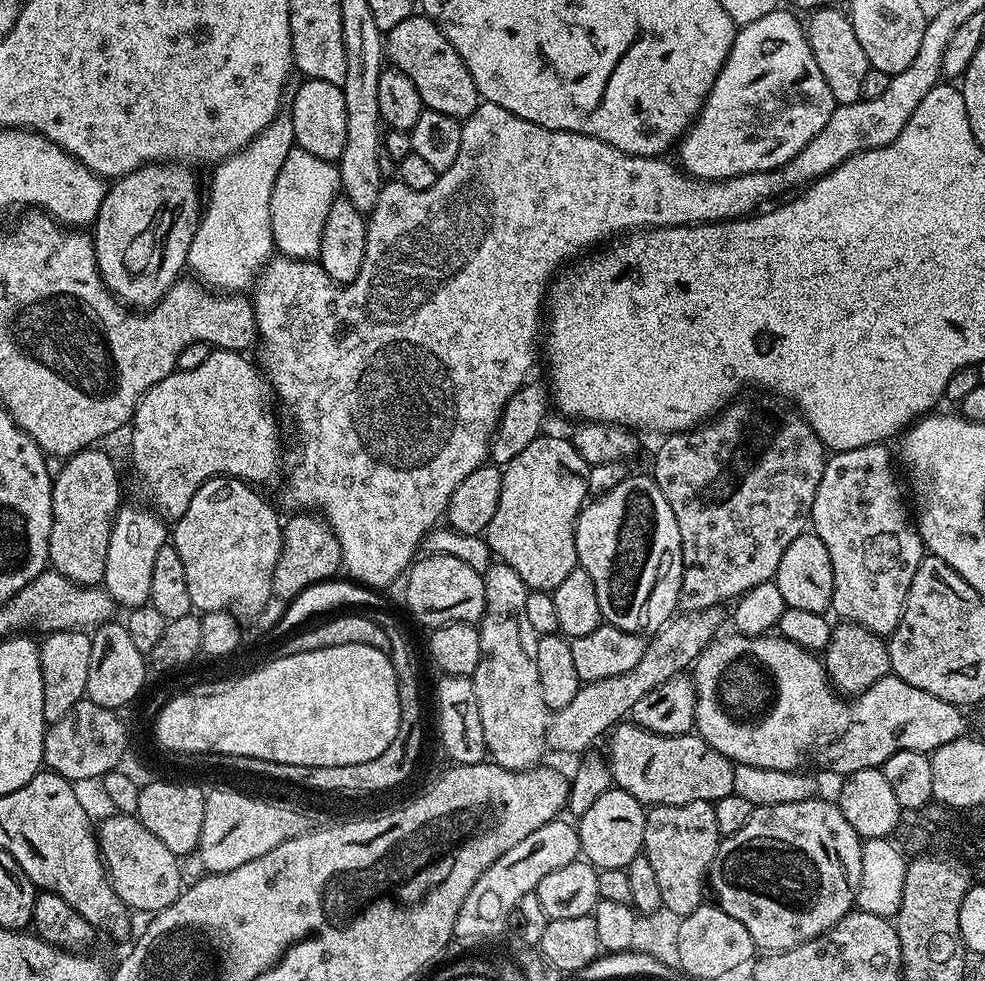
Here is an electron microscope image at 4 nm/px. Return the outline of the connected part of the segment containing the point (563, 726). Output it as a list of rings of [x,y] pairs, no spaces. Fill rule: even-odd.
[[[718,607],[707,608],[701,612],[685,612],[677,615],[669,620],[668,623],[663,624],[651,639],[647,641],[644,653],[642,654],[642,662],[638,662],[638,666],[634,666],[634,670],[626,670],[626,674],[618,674],[614,678],[602,678],[598,682],[581,683],[578,694],[574,694],[574,698],[570,698],[568,705],[557,708],[551,713],[548,722],[547,747],[551,751],[553,748],[556,752],[587,753],[591,749],[588,747],[600,735],[603,737],[605,734],[611,733],[612,729],[629,715],[631,708],[638,698],[645,697],[650,690],[661,686],[668,679],[687,673],[693,667],[694,661],[704,653],[704,649],[712,643],[714,637],[721,631],[719,628],[720,623],[724,620],[724,611],[723,607]]]

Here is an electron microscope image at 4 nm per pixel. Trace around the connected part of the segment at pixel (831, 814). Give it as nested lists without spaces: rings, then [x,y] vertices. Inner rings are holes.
[[[820,799],[786,802],[778,806],[753,807],[750,822],[746,822],[746,826],[742,826],[742,830],[738,830],[738,834],[730,834],[721,839],[716,857],[712,860],[710,892],[711,895],[712,892],[716,895],[713,896],[715,903],[719,904],[722,910],[726,910],[726,914],[730,914],[730,918],[738,918],[738,922],[742,922],[742,926],[746,926],[746,930],[750,930],[750,938],[754,938],[757,949],[763,950],[765,953],[785,952],[788,948],[798,946],[810,938],[821,936],[823,932],[836,925],[847,912],[853,911],[856,902],[856,891],[862,878],[862,850],[864,849],[862,838],[856,833],[854,826],[850,826],[850,822],[846,822],[846,818],[833,801],[831,804],[828,800]]]

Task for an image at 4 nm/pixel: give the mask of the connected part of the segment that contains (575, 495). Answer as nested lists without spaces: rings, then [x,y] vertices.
[[[547,434],[536,436],[522,454],[503,465],[502,494],[486,539],[493,557],[510,566],[531,591],[551,592],[578,566],[576,519],[590,496],[589,467],[571,439]]]

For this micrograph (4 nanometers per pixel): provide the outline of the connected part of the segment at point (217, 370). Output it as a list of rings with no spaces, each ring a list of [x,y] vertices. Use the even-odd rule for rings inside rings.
[[[213,349],[195,370],[182,371],[177,369],[161,382],[156,382],[154,386],[148,388],[146,394],[139,400],[138,406],[135,408],[135,414],[130,421],[130,456],[132,458],[132,466],[138,476],[139,482],[144,486],[147,494],[150,496],[149,503],[155,508],[155,511],[165,519],[177,520],[186,512],[186,508],[190,504],[190,499],[197,493],[198,489],[210,479],[216,476],[232,476],[244,483],[251,483],[256,486],[266,484],[272,481],[280,472],[280,460],[282,454],[280,448],[280,428],[276,420],[276,414],[272,408],[272,391],[271,385],[268,383],[267,377],[263,371],[253,362],[246,359],[243,353],[234,351],[226,351],[224,349]]]

